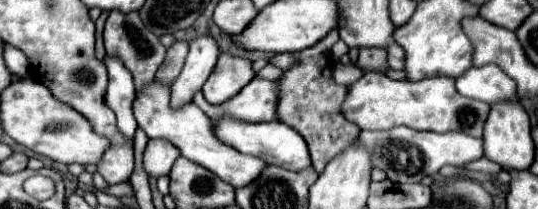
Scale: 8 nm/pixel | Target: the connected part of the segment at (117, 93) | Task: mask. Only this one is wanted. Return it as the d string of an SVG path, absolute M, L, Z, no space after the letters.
M107 55L103 59L107 73L109 73L109 89L107 89L107 105L117 115L117 127L125 137L133 137L137 129L137 121L133 117L133 99L135 99L135 87L133 87L133 75L129 69L121 63L121 59L113 59Z

